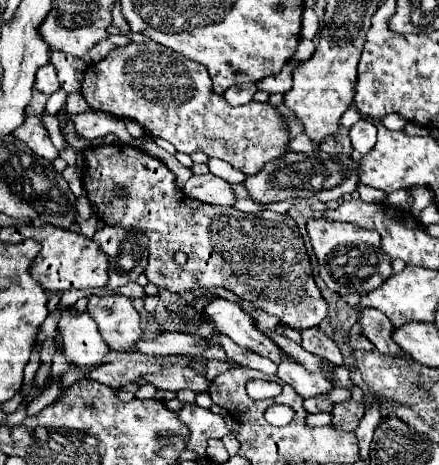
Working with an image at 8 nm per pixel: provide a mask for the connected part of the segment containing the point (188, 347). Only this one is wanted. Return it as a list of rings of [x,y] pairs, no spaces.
[[[163,332],[153,340],[141,340],[135,344],[135,350],[149,356],[171,356],[171,354],[189,354],[203,358],[225,360],[225,350],[221,346],[205,346],[201,336],[191,336],[183,332]]]

